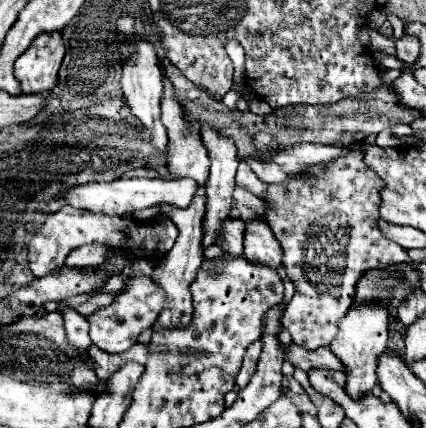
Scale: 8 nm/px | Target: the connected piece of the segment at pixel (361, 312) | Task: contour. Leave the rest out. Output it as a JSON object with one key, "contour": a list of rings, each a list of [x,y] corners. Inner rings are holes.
{"contour":[[[352,306],[348,314],[338,324],[338,336],[332,340],[330,348],[336,352],[340,362],[344,364],[346,372],[346,392],[352,400],[360,400],[360,396],[368,394],[376,384],[376,360],[386,350],[388,340],[388,306]]]}

